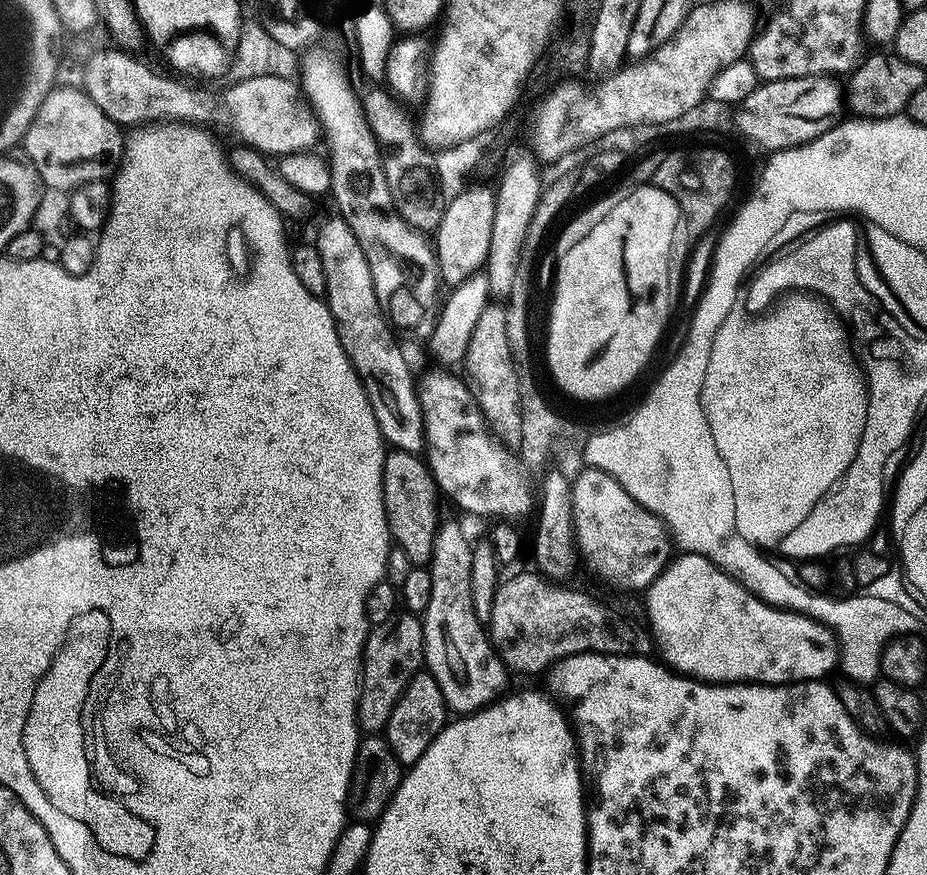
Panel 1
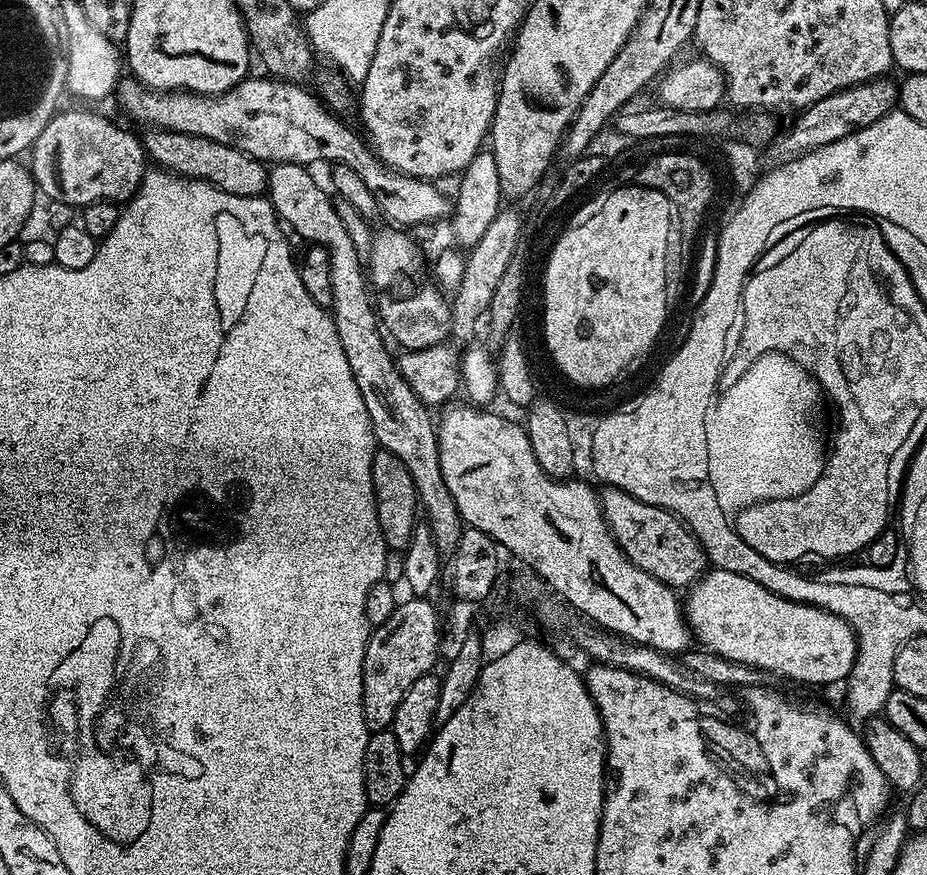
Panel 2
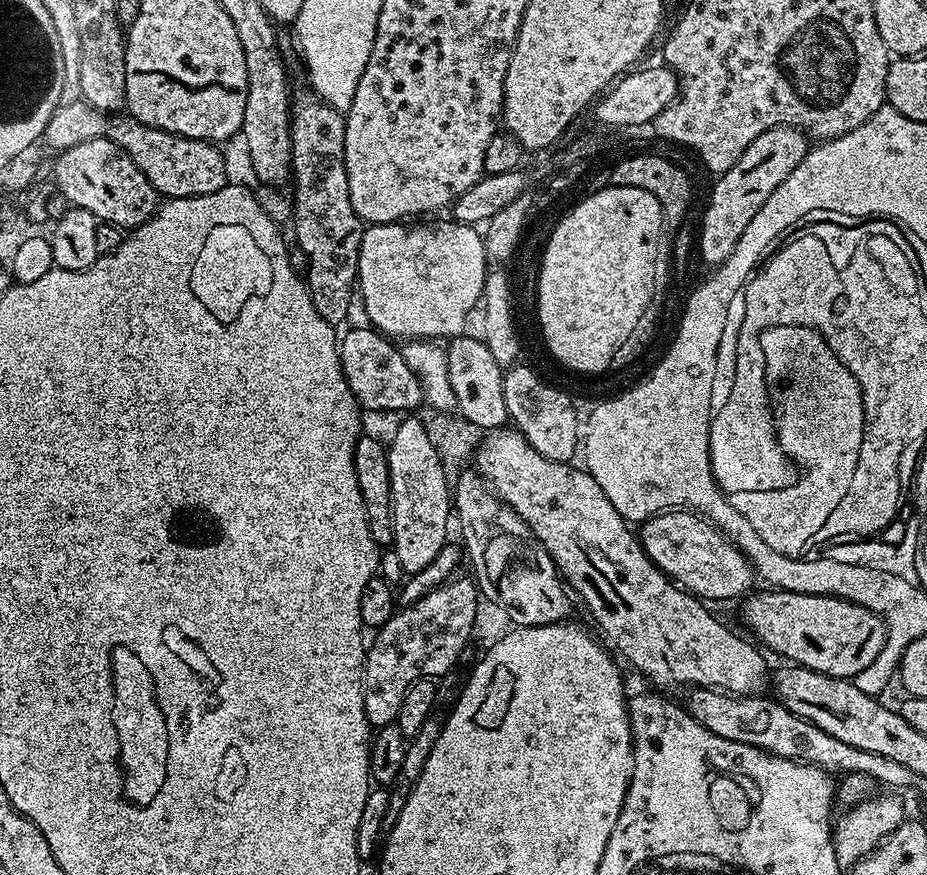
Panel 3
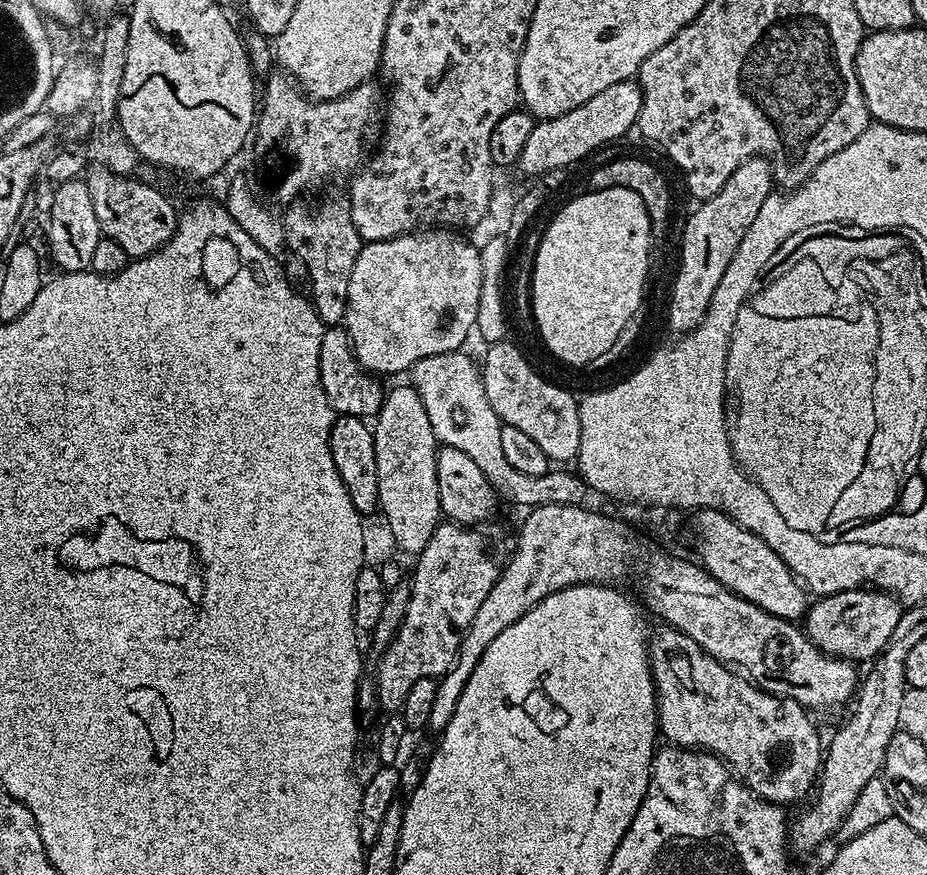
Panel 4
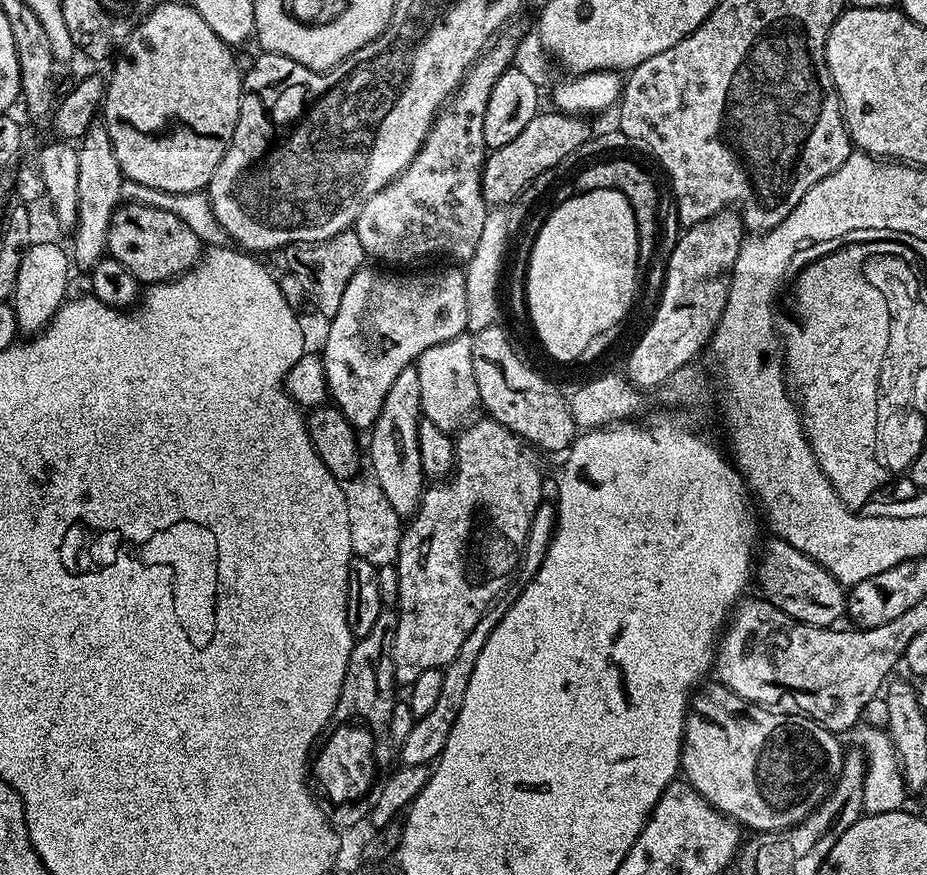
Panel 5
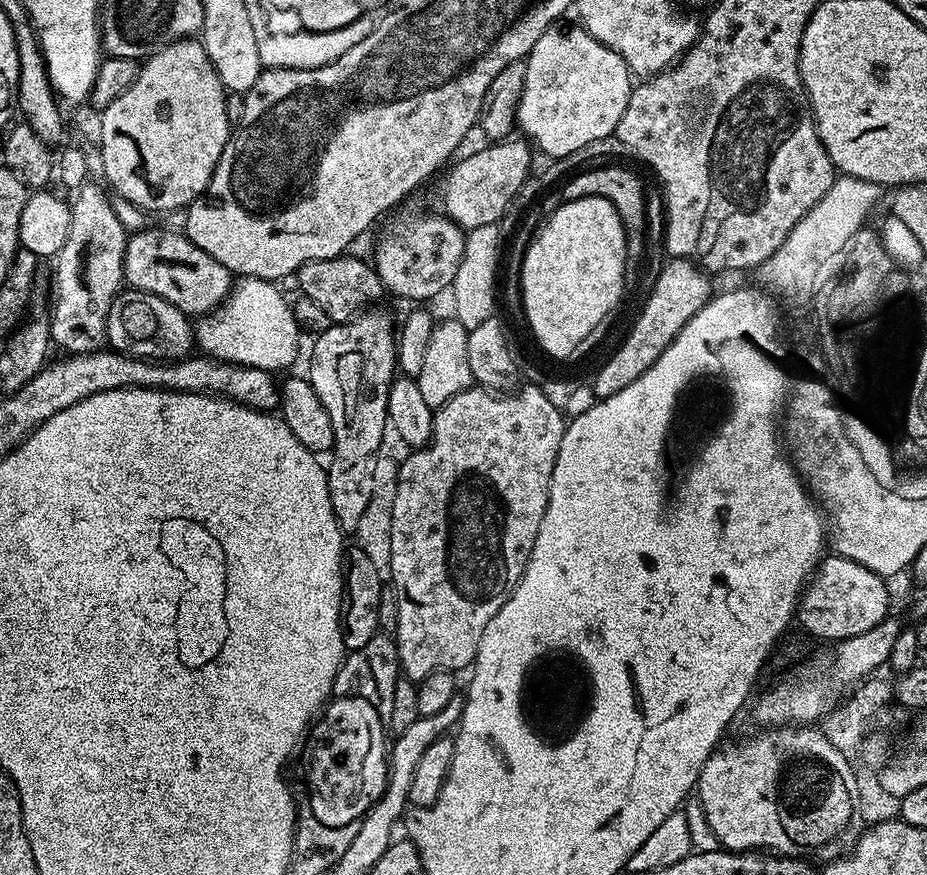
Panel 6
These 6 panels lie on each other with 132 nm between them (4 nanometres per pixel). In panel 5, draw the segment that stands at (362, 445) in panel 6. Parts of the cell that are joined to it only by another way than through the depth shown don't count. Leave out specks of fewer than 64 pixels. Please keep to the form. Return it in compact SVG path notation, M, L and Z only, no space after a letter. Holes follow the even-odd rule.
M365 266L354 274L354 278L350 278L350 282L346 282L346 290L342 294L338 314L334 314L327 321L328 337L324 340L324 352L322 351L324 381L328 383L328 395L331 403L339 408L340 413L358 430L371 429L382 410L383 402L386 399L386 394L390 391L390 386L394 383L394 378L398 377L398 374L401 374L404 368L415 365L419 356L424 351L429 350L430 347L438 347L439 344L448 343L451 339L456 339L468 332L468 323L466 322L466 282L464 281L464 272L461 269L456 269L459 267L448 266L445 272L424 272L421 276L399 276L396 273L399 271L376 268Z

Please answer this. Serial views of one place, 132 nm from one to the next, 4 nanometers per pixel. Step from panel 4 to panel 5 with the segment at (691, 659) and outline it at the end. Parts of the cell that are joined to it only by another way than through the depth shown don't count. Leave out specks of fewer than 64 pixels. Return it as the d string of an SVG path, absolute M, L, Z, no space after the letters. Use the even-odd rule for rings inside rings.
M719 682L707 684L691 697L688 706L684 741L680 743L683 779L699 796L706 798L710 806L745 829L753 828L753 833L771 834L800 824L828 797L832 785L840 777L844 752L836 741L839 740L837 733L827 732L808 716L751 704Z

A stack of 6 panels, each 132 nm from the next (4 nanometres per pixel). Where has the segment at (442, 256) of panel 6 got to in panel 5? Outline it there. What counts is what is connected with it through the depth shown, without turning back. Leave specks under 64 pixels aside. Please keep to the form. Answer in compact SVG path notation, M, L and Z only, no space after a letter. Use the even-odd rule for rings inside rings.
M503 36L489 44L480 59L464 75L464 81L456 89L452 99L440 109L440 115L432 123L432 128L410 166L406 166L406 170L402 170L402 174L395 176L385 188L378 190L378 194L364 201L354 230L358 234L358 242L362 242L365 257L372 259L373 256L374 259L381 260L376 262L384 266L416 264L431 256L445 256L448 262L466 262L474 254L474 250L478 250L478 238L482 238L482 225L486 223L490 211L482 194L484 158L490 151L485 137L486 106L490 103L490 92L494 90L494 84L508 68L513 67L515 60L512 59L516 56L515 42L510 37Z

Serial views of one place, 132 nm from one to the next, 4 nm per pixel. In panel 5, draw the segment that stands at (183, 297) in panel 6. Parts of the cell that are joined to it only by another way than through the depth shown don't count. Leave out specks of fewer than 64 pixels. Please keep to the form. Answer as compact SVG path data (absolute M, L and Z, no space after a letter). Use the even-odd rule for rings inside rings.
M121 203L112 216L112 225L108 231L107 255L122 262L122 266L126 266L126 270L130 270L130 274L134 274L134 278L139 280L141 285L151 286L164 280L175 280L177 276L190 271L202 259L200 244L201 236L194 234L194 230L190 230L190 226L186 226L186 222L182 222L174 214L150 206Z

